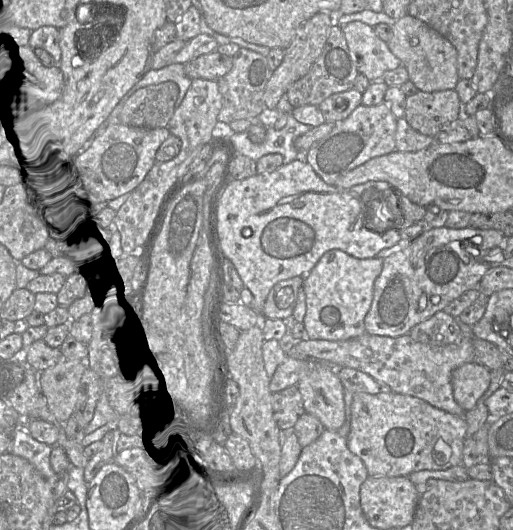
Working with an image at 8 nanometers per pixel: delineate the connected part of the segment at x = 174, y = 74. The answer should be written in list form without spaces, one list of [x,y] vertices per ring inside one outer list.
[[[172,63],[166,67],[161,69],[149,70],[140,81],[138,81],[129,91],[128,95],[133,95],[137,90],[140,88],[159,84],[167,81],[172,81],[176,83],[179,87],[179,95],[176,100],[176,108],[181,104],[183,101],[186,92],[191,86],[191,81],[186,73],[185,73],[185,64],[181,63]]]

